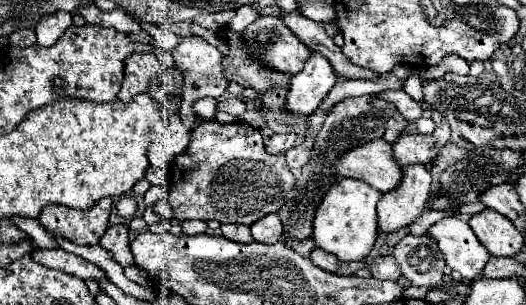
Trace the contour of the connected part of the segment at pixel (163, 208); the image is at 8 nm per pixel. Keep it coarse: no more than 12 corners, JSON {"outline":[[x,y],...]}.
{"outline":[[167,198],[153,204],[153,210],[161,220],[173,218]]}

